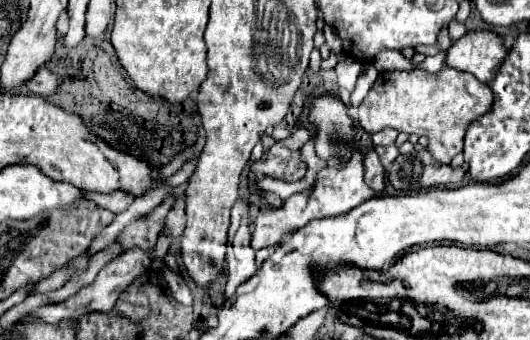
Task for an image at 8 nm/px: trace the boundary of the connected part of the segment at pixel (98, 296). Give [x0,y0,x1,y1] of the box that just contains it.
[30,247,152,323]

